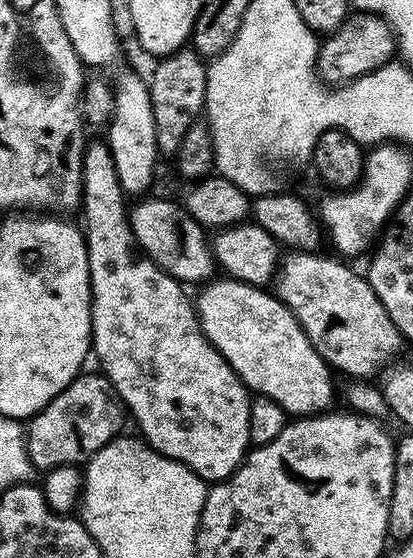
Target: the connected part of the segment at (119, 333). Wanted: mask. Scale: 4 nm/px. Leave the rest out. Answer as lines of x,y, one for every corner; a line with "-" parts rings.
87,143
86,151
82,154
82,191
80,193
80,213
82,212
81,223
84,225
84,235
86,238
86,249
88,250
88,270
90,271
90,313
92,314
92,330
90,338
92,341
92,352
98,355
98,364
101,375
109,378
112,386
118,391
125,411
129,413
132,420
138,423
141,439
149,447
162,456
167,456
170,460
179,460
181,464
186,464
195,472
201,480
207,482
221,482
227,480
229,476
242,465
246,459
250,442
250,406
252,403
251,393
248,391
242,379
232,370
232,366
212,346
212,342
202,332
202,323
198,320
198,309
195,301
186,297
187,289
179,281
160,266
151,262
149,256
140,254
140,249
134,231
130,229
130,217
128,215
127,193
122,191
122,183
116,174
114,159
110,153
109,143
94,144

